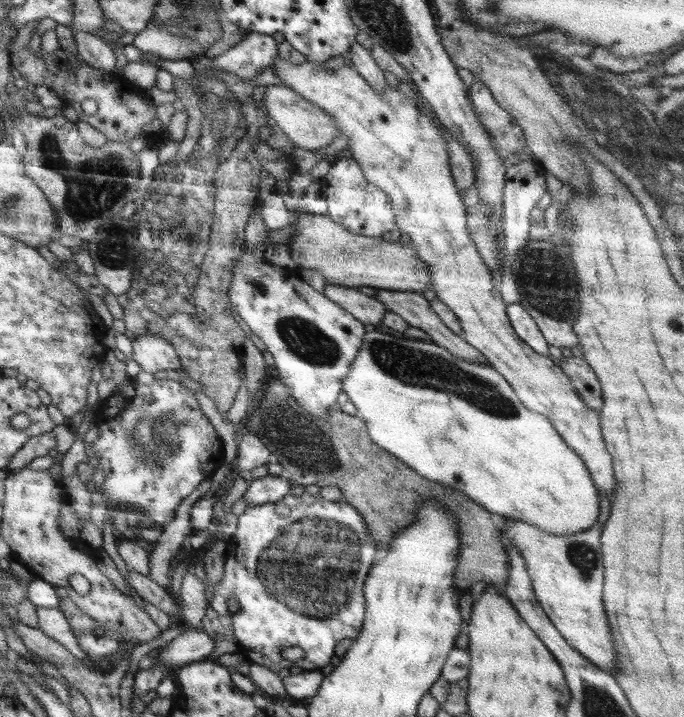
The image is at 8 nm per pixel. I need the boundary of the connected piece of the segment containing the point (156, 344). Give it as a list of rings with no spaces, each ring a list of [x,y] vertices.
[[[135,335],[130,358],[136,360],[141,370],[154,374],[160,370],[181,370],[179,355],[171,342],[165,338],[151,335]]]

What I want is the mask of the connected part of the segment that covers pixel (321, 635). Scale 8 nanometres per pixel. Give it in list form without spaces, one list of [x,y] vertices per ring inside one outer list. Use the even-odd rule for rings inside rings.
[[[290,492],[285,498],[271,503],[247,504],[244,513],[237,517],[236,526],[236,532],[231,534],[227,543],[224,574],[219,576],[214,585],[212,608],[226,625],[228,618],[232,616],[234,634],[249,662],[275,673],[282,668],[299,672],[327,671],[335,657],[334,648],[338,642],[355,639],[359,635],[366,608],[364,580],[373,565],[372,559],[379,550],[375,540],[366,532],[359,510],[343,500],[331,502],[323,499],[320,494],[310,495],[304,492],[301,496],[296,496]],[[230,598],[239,602],[236,613],[228,611]],[[290,646],[300,646],[305,652],[304,658],[296,661],[284,659],[280,650]]]

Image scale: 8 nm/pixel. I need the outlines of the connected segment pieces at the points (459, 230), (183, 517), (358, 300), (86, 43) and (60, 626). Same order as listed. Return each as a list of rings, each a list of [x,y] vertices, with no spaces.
[[[277,57],[274,58],[272,67],[275,68],[284,85],[302,98],[319,106],[333,118],[339,134],[348,136],[347,148],[352,152],[352,158],[360,165],[364,178],[390,197],[389,202],[395,214],[397,229],[406,236],[410,236],[417,257],[421,258],[428,267],[430,289],[436,292],[436,299],[448,306],[459,318],[461,337],[470,346],[477,348],[487,362],[509,382],[524,407],[543,414],[548,419],[556,429],[556,433],[584,462],[586,469],[591,473],[594,487],[605,492],[611,502],[616,481],[612,456],[606,450],[602,438],[600,412],[582,403],[570,379],[551,356],[545,357],[543,354],[538,354],[515,333],[507,315],[507,306],[495,281],[496,278],[492,275],[489,266],[486,266],[467,230],[467,207],[460,198],[458,188],[451,176],[449,150],[443,132],[439,124],[421,109],[419,103],[421,95],[415,84],[400,80],[396,88],[386,84],[381,91],[377,91],[348,63],[340,68],[331,69],[326,67],[324,62],[306,61],[303,64],[290,64],[288,60]]]
[[[210,478],[203,480],[200,486],[178,505],[175,515],[166,524],[164,531],[158,532],[159,538],[154,543],[152,554],[149,554],[150,578],[158,585],[165,587],[170,584],[168,570],[172,567],[171,560],[184,544],[184,540],[195,532],[190,530],[190,509],[198,499],[209,495],[211,484]]]
[[[327,283],[322,293],[365,325],[381,325],[388,311],[377,298],[366,296],[358,288],[346,288],[338,284]]]
[[[76,31],[73,34],[82,61],[97,69],[112,71],[116,67],[112,46],[92,33]]]
[[[37,606],[36,610],[39,620],[37,627],[56,642],[63,644],[77,659],[82,659],[83,650],[80,648],[78,639],[62,611],[57,608],[44,608],[43,606]]]

